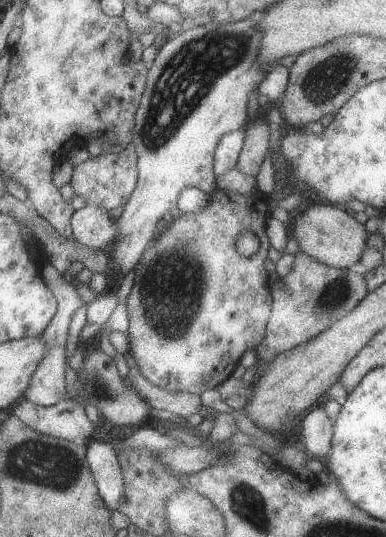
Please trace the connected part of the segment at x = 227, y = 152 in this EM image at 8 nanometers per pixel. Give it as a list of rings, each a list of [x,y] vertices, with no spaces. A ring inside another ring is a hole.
[[[243,128],[224,134],[214,150],[212,171],[214,176],[229,174],[231,168],[235,168],[238,154],[244,143],[245,133]]]

